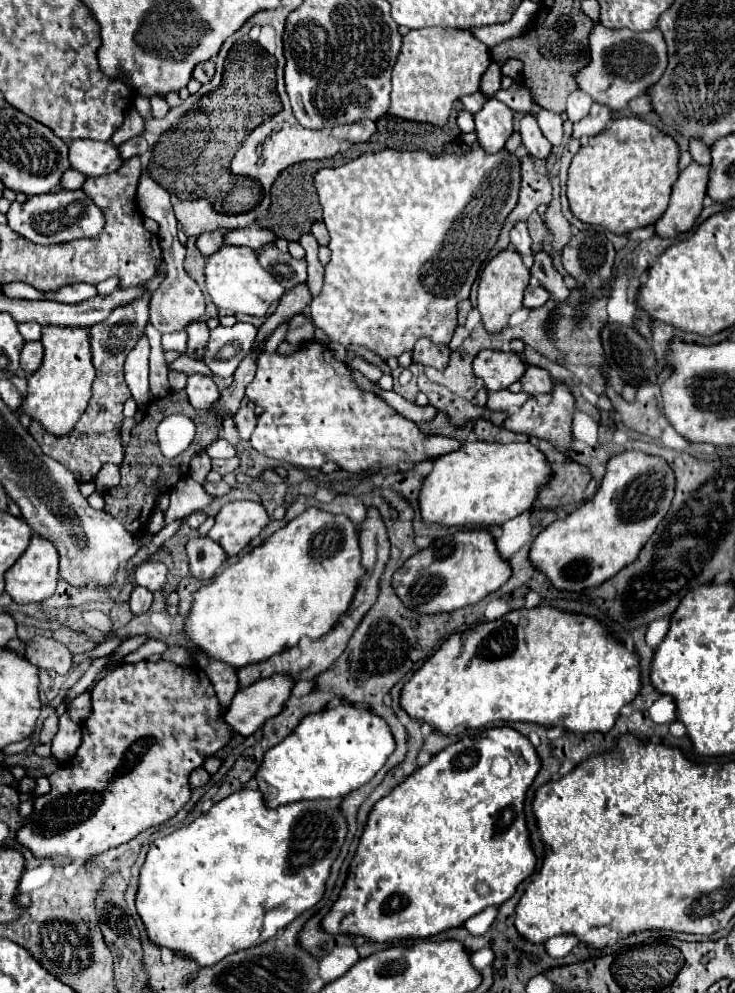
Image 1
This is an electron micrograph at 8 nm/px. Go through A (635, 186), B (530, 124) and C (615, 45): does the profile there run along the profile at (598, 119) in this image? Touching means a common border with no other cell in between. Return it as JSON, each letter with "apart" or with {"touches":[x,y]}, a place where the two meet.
{"A":{"touches":[599,132]},"B":"apart","C":{"touches":[605,105]}}

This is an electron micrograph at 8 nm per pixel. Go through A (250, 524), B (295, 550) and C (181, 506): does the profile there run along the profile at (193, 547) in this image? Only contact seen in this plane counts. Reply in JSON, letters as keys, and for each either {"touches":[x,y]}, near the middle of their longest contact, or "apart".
{"A":{"touches":[218,544]},"B":{"touches":[217,572]},"C":"apart"}

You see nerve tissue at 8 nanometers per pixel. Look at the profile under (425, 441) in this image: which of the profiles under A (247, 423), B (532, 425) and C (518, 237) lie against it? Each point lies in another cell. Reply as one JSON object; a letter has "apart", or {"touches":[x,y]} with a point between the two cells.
{"A":{"touches":[254,428]},"B":"apart","C":"apart"}

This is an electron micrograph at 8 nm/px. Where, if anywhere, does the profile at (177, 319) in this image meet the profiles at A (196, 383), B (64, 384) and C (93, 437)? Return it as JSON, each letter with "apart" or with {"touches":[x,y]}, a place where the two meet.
{"A":"apart","B":"apart","C":{"touches":[148,307]}}

